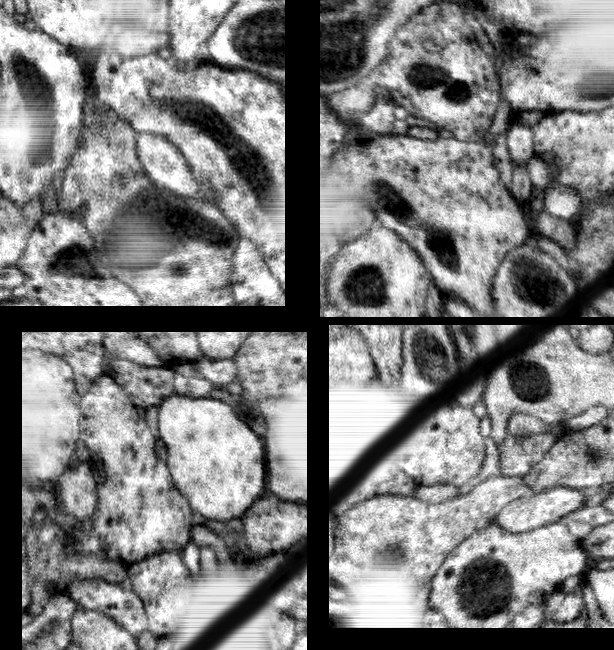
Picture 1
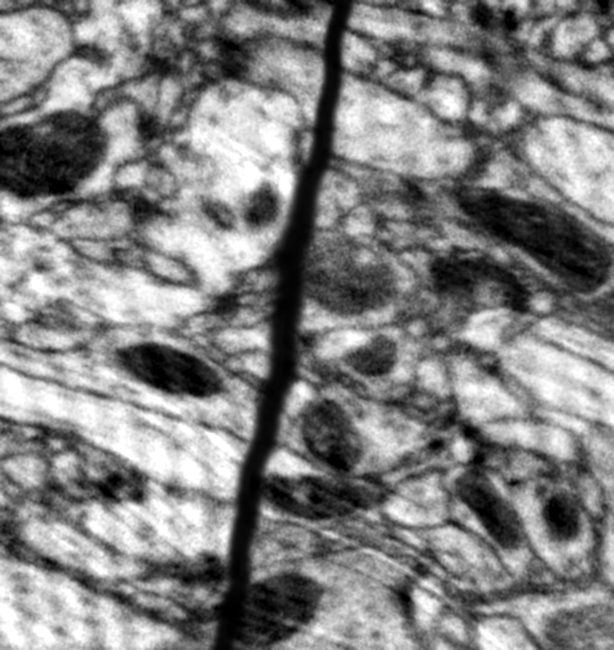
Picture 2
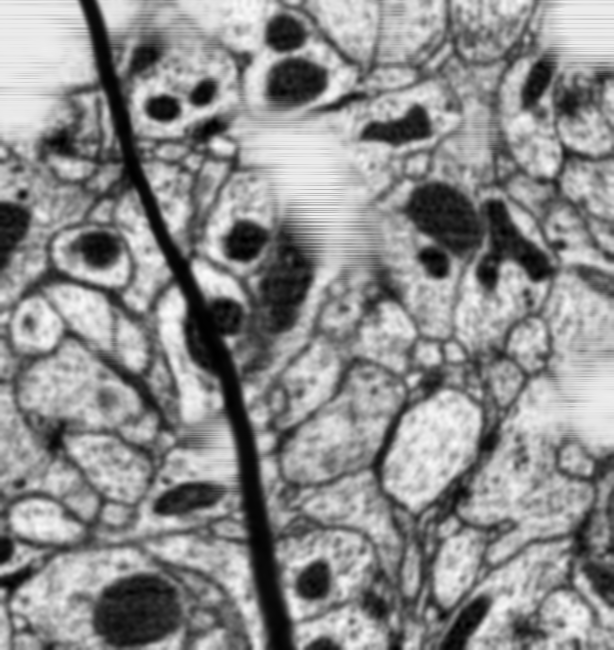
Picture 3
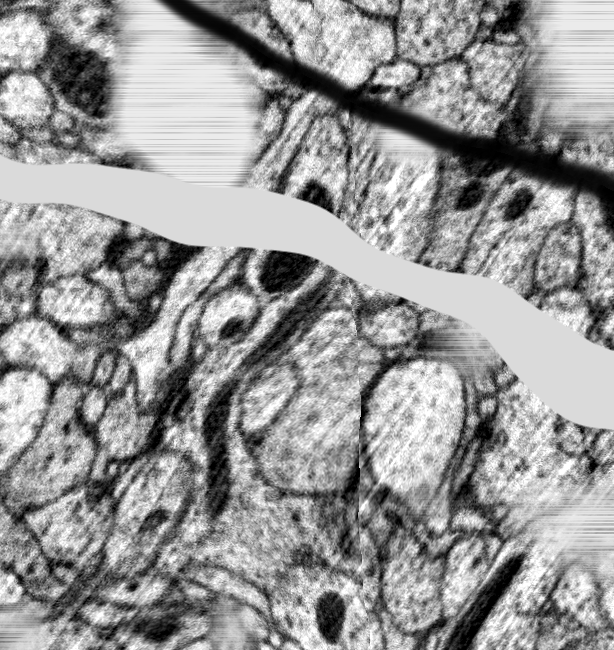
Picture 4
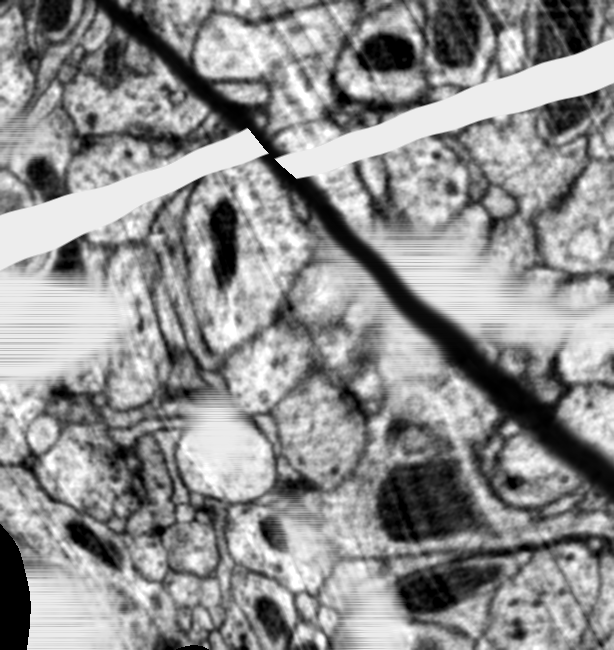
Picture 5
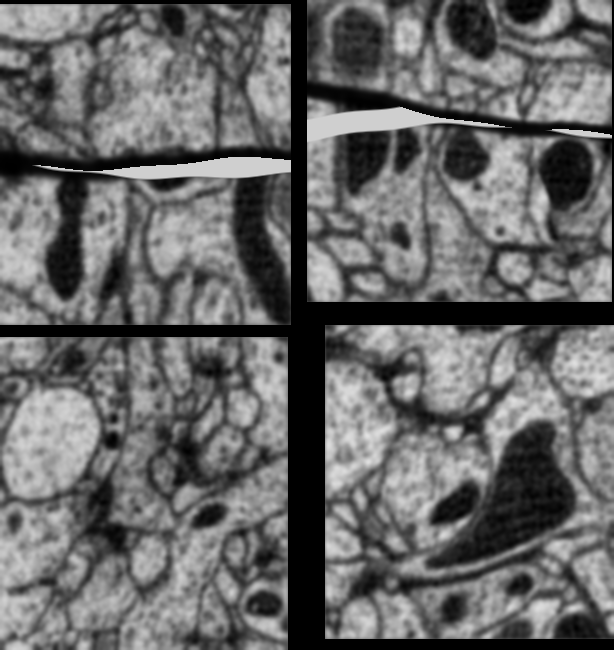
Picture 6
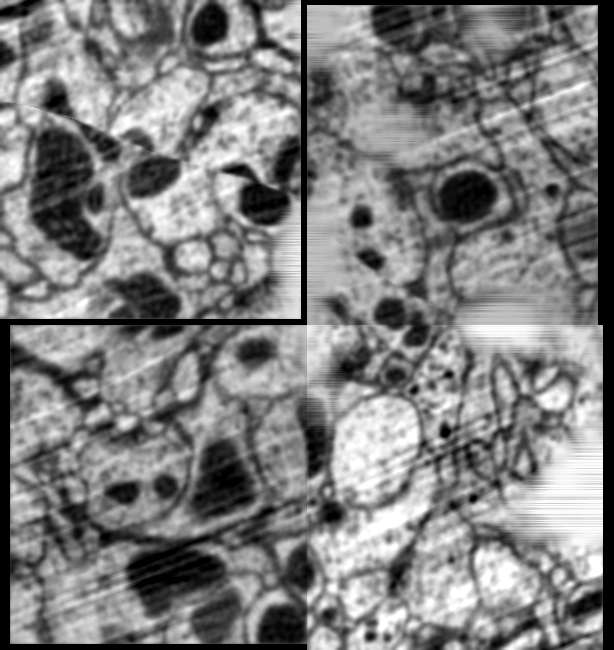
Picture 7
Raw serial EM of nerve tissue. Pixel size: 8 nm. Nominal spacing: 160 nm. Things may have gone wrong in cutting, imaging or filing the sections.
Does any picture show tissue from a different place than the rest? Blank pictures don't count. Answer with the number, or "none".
2

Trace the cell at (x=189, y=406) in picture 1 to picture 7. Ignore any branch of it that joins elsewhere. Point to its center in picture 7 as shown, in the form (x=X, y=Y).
(x=375, y=446)

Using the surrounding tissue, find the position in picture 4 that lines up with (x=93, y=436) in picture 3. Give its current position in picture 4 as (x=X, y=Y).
(x=56, y=507)

